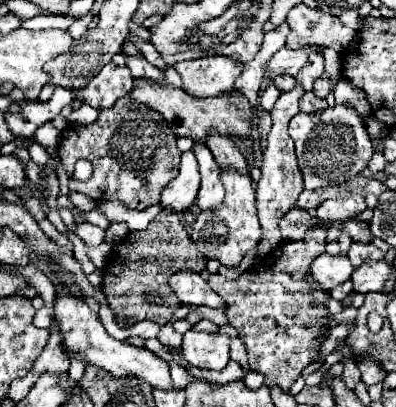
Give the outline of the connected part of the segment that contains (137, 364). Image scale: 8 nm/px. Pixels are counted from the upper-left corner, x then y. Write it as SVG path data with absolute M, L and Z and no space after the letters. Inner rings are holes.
M54 270L54 276L56 276L54 284L58 286L56 300L54 300L54 320L58 322L62 344L64 344L70 358L80 356L88 366L102 368L102 370L110 372L112 376L138 376L138 378L146 380L150 386L154 386L154 388L174 390L172 378L170 378L170 372L168 372L168 364L162 358L158 358L154 352L150 352L146 348L136 348L136 346L130 346L128 342L114 340L104 330L104 326L100 324L98 314L92 312L88 308L88 304L80 296L72 294L66 286L62 286L58 270Z

